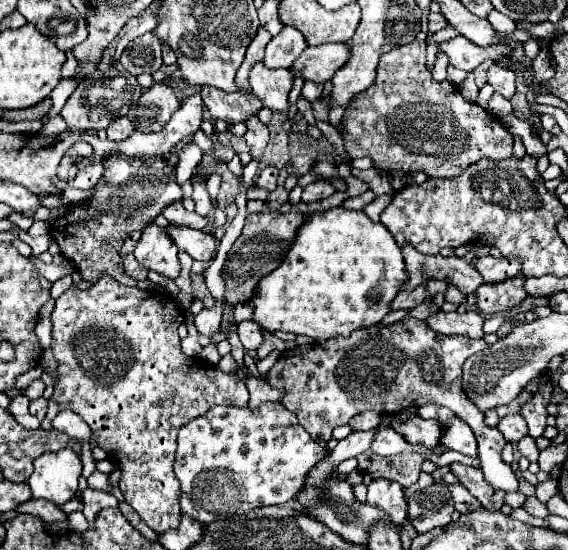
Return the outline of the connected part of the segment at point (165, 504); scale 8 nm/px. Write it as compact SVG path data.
M103 274L89 290L79 290L75 284L71 284L71 288L65 290L57 298L55 310L51 314L51 322L53 322L51 352L53 352L53 358L57 360L57 382L55 382L53 400L57 402L59 410L71 410L71 412L79 414L89 424L89 428L93 430L93 436L97 438L97 446L103 448L109 454L109 458L113 458L119 464L123 464L123 466L119 466L121 472L123 472L121 480L119 480L119 490L121 490L125 502L145 520L145 524L149 528L153 528L157 534L163 534L167 530L179 528L179 516L181 516L181 510L179 510L179 482L177 482L177 478L173 474L173 454L175 454L175 446L177 446L177 432L179 432L179 428L183 424L187 424L193 418L205 414L209 408L213 408L217 404L221 404L221 406L239 406L239 408L247 406L249 392L247 392L245 382L241 382L237 378L237 374L227 374L227 372L221 372L221 370L217 370L215 366L211 366L207 362L197 362L197 358L183 356L181 346L179 346L179 334L177 334L177 328L183 322L183 314L181 314L181 310L179 310L175 300L171 300L167 294L161 294L157 290L141 290L141 288L123 286L117 280L111 280L111 276L107 276L107 274Z

